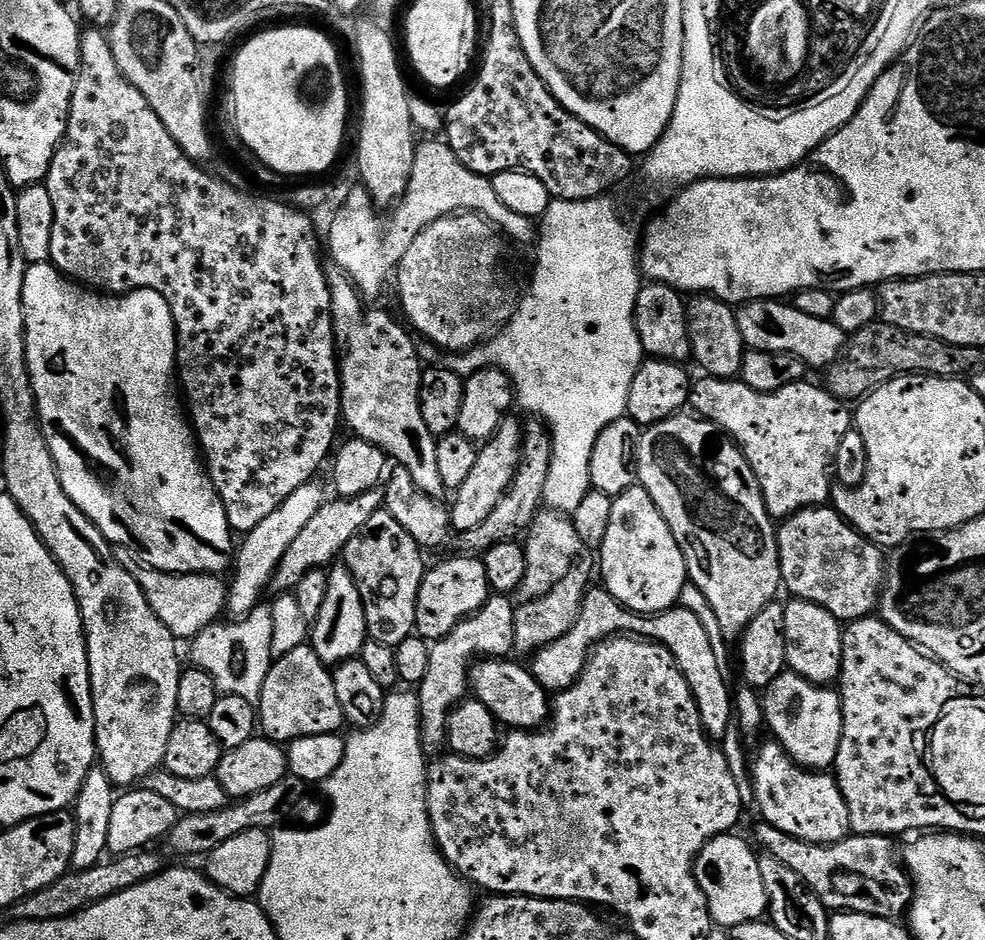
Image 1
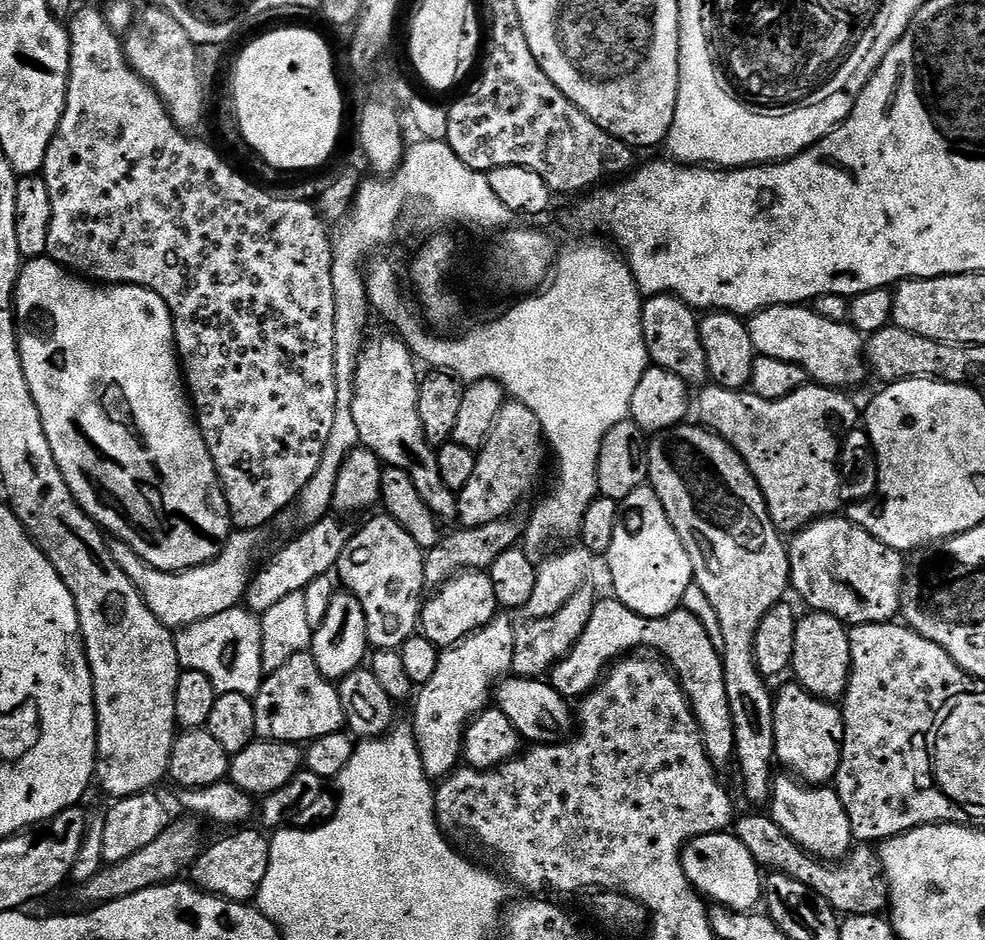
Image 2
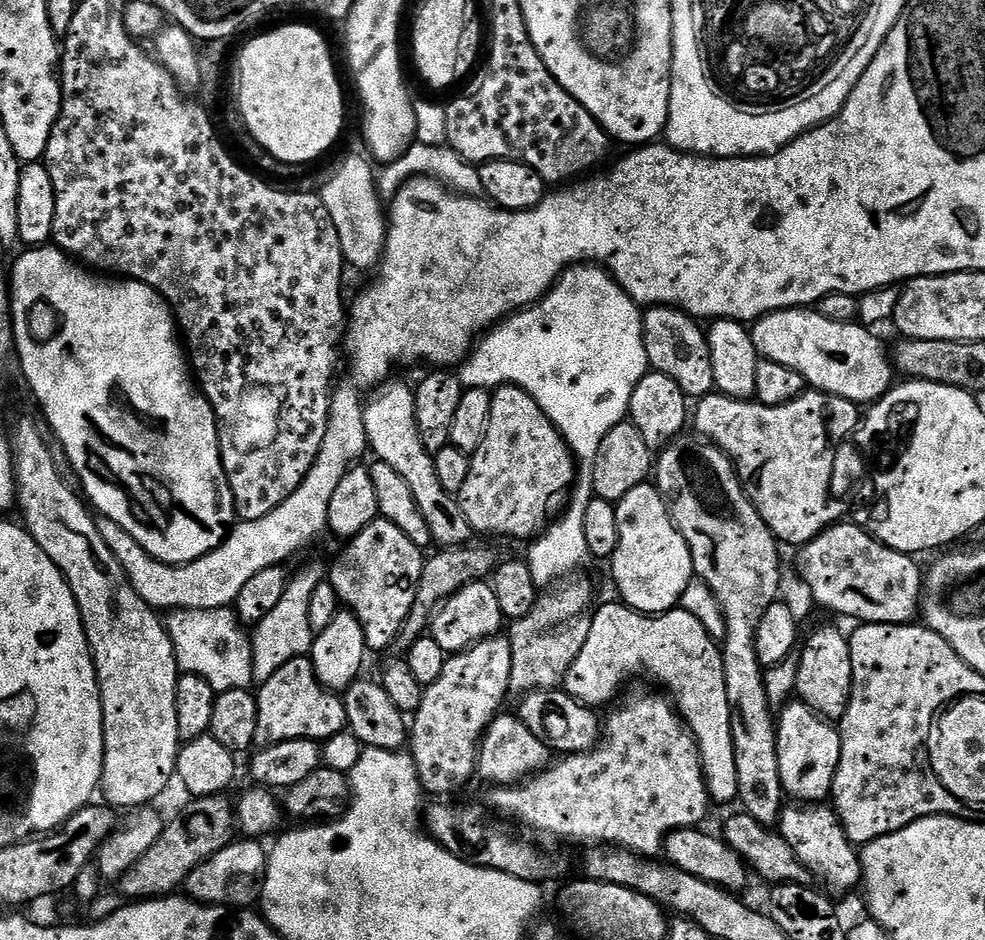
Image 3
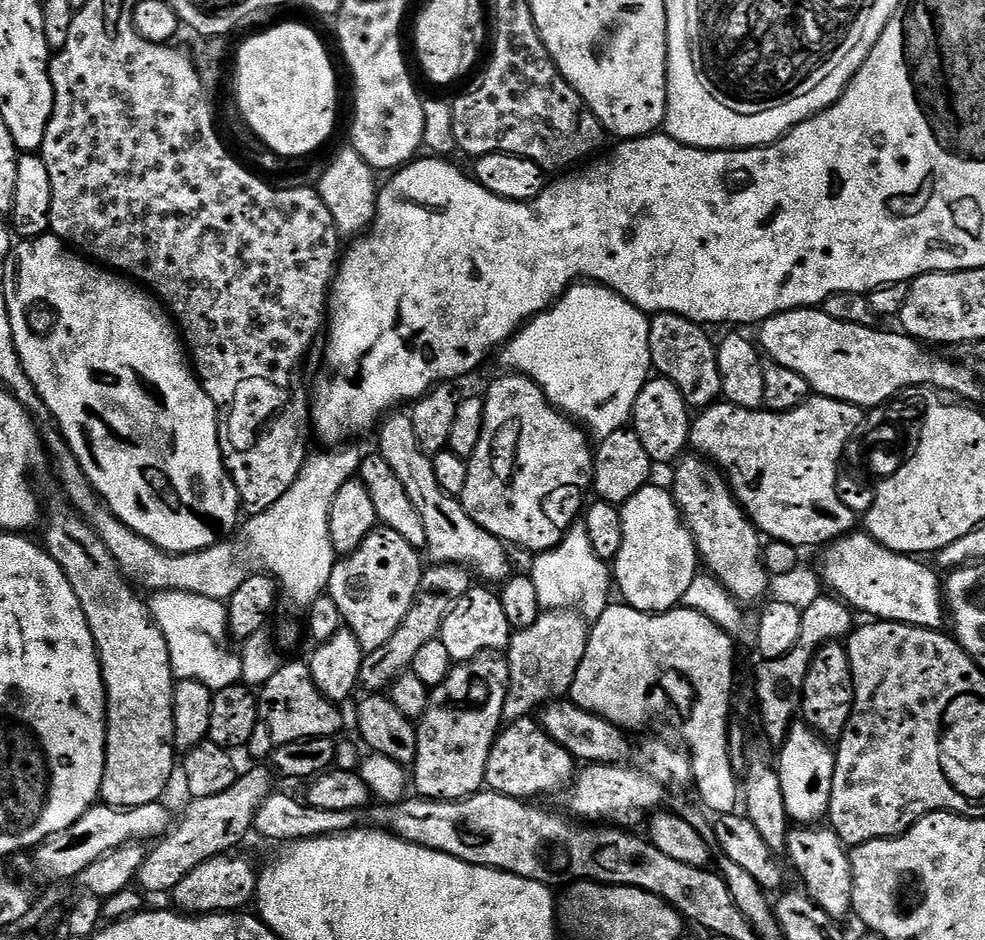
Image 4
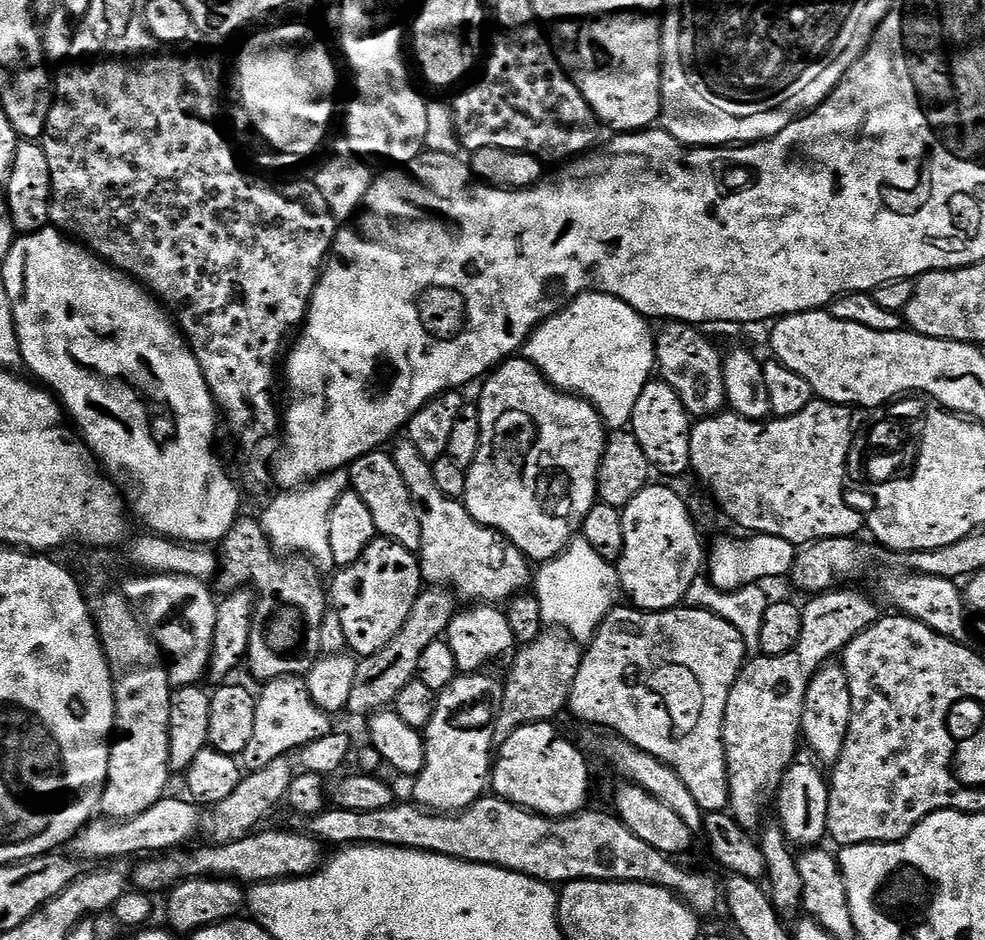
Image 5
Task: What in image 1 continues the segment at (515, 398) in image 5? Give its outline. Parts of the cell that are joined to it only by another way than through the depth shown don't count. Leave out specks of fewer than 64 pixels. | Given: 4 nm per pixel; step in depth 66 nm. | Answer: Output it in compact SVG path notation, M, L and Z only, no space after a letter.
M505 418L491 440L478 451L478 462L474 462L474 470L460 488L455 489L456 501L451 501L452 526L457 533L474 530L481 522L486 522L490 512L498 506L500 497L512 485L512 477L520 467L520 458L524 446L524 429L521 421Z

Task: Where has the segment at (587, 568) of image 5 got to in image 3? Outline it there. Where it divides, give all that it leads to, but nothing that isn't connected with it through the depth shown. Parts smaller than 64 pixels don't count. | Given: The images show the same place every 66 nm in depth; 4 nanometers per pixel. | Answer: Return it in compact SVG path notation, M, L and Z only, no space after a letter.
M584 466L579 469L578 479L570 493L570 499L562 515L554 523L551 523L547 530L541 532L527 545L527 548L529 548L526 559L530 566L530 574L534 574L537 589L547 589L557 580L583 569L580 567L583 566L584 560L589 559L589 555L586 546L586 533L582 530L586 527L584 524L586 506L590 506L593 498L592 469Z

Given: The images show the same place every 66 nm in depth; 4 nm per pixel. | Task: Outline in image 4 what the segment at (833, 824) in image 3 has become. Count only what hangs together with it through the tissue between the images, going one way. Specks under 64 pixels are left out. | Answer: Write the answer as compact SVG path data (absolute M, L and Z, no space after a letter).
M796 826L788 833L786 860L796 867L803 891L830 918L844 922L852 912L854 902L854 874L849 845L844 844L831 826Z

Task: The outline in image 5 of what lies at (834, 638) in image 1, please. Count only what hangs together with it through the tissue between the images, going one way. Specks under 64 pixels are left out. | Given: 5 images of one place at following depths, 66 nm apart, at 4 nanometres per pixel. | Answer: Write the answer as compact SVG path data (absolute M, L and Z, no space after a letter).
M829 662L816 671L806 690L806 702L802 706L800 719L803 747L821 765L835 766L838 758L842 758L842 746L846 746L846 734L850 730L851 717L850 678L846 678L843 663Z

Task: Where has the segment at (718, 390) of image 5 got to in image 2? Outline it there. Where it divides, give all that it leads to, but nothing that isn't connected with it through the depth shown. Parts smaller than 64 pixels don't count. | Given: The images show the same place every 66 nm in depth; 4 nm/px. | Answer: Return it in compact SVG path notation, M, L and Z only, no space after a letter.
M669 295L647 297L640 304L640 313L649 361L657 368L670 370L670 374L678 374L689 386L703 385L709 374L697 313L685 300Z

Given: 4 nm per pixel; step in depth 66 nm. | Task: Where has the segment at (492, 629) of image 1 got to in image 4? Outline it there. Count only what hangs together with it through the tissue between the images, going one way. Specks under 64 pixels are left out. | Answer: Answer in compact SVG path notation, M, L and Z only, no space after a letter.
M485 654L457 663L448 677L429 691L426 714L422 714L416 724L418 750L416 762L410 768L415 795L425 796L428 800L465 800L485 787L486 762L490 762L490 750L505 723L504 707L509 678L507 659L496 654Z

